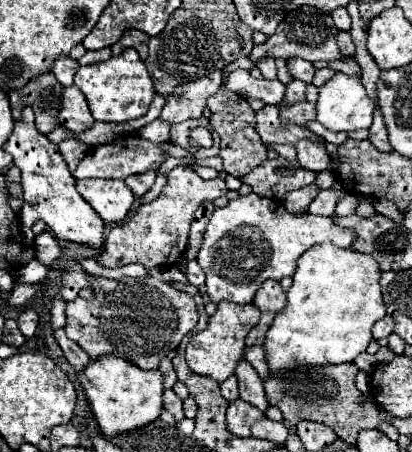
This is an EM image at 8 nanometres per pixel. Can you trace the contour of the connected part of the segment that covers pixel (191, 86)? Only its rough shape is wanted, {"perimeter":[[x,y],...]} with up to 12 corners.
{"perimeter":[[221,71],[183,83],[167,99],[161,119],[169,125],[199,119],[205,101],[223,85]]}

